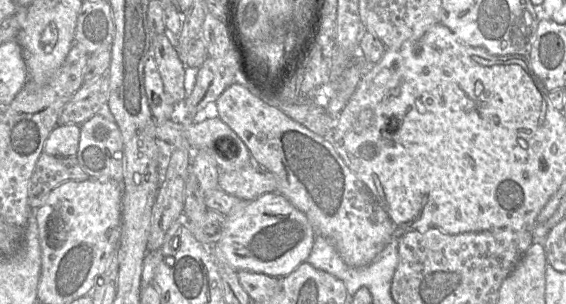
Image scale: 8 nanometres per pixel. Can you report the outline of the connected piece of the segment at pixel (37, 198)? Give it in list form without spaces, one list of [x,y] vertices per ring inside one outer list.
[[[42,152],[28,184],[28,203],[31,209],[36,210],[56,186],[66,181],[85,181],[88,178],[76,156],[62,157]]]

